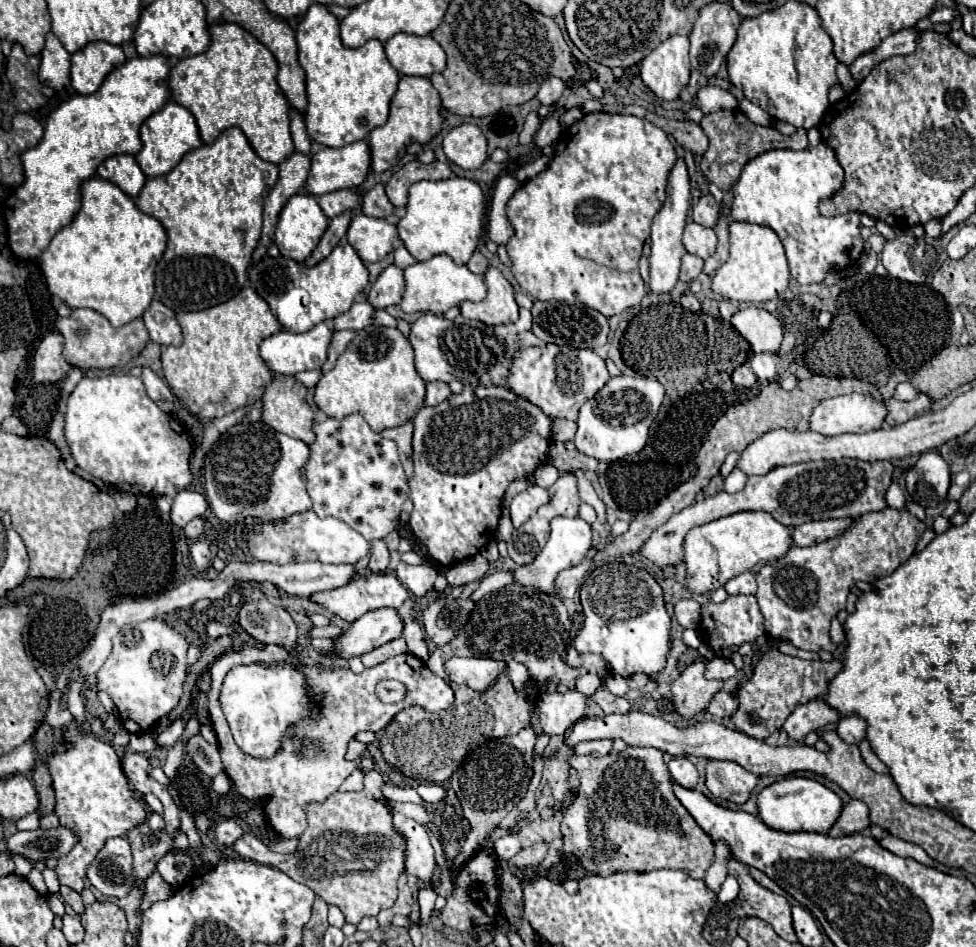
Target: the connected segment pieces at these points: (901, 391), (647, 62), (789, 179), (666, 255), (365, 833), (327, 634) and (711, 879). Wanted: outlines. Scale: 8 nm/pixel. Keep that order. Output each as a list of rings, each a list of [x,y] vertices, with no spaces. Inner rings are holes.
[[[898,384],[894,398],[896,400],[914,400],[918,396],[918,390],[912,384]]]
[[[670,36],[642,60],[640,76],[658,98],[678,100],[682,88],[688,84],[688,48],[688,36]]]
[[[820,142],[816,148],[806,150],[776,150],[776,152],[764,152],[764,156],[756,156],[756,160],[750,160],[744,166],[744,172],[740,174],[740,180],[734,184],[734,202],[732,202],[732,218],[740,222],[752,222],[760,226],[772,228],[778,238],[784,244],[790,276],[798,284],[814,284],[824,282],[824,276],[828,270],[836,268],[842,270],[854,262],[858,262],[864,240],[860,236],[860,214],[844,214],[834,218],[824,218],[818,212],[818,204],[822,198],[830,198],[834,192],[838,192],[844,184],[844,170],[838,164],[838,158],[830,146]]]
[[[678,158],[674,168],[668,174],[666,200],[652,220],[652,254],[650,254],[650,284],[648,284],[648,288],[656,294],[670,292],[678,280],[680,260],[686,254],[686,248],[682,244],[682,232],[686,226],[688,208],[690,208],[690,178],[688,178],[684,160]]]
[[[370,770],[360,792],[334,792],[324,802],[306,804],[308,828],[300,836],[294,854],[278,858],[256,836],[242,836],[232,850],[242,858],[274,866],[296,882],[306,884],[328,904],[336,904],[344,912],[346,922],[358,924],[364,916],[376,916],[382,908],[394,906],[398,876],[404,872],[404,836],[392,828],[392,812],[382,796],[382,786],[382,774]],[[354,834],[360,838],[352,840]]]
[[[326,626],[326,628],[312,628],[310,636],[312,638],[332,638],[332,640],[336,640],[336,638],[340,638],[342,632],[344,632],[344,628],[340,628],[340,626]]]
[[[724,840],[716,842],[716,852],[714,852],[714,862],[708,868],[704,882],[708,888],[712,888],[714,892],[720,892],[720,884],[724,882],[728,874],[728,844]]]

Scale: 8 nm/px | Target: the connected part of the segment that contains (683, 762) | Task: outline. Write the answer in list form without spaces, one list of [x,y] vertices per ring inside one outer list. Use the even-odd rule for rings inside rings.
[[[678,756],[674,760],[668,762],[668,770],[670,770],[670,776],[676,784],[680,784],[682,788],[694,788],[696,782],[698,782],[698,772],[696,772],[696,766],[684,758],[684,756]]]

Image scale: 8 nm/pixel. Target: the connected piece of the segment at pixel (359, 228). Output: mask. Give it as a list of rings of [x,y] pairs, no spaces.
[[[360,212],[352,218],[346,236],[364,262],[378,262],[394,250],[398,230],[396,224],[390,224],[384,218],[370,218]]]

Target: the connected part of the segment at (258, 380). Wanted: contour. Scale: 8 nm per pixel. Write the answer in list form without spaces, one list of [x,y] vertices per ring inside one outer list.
[[[244,288],[232,300],[208,310],[180,312],[178,322],[184,332],[184,344],[162,348],[164,378],[194,416],[200,420],[222,418],[248,406],[248,402],[260,400],[274,374],[260,358],[258,346],[264,338],[282,330],[282,324],[256,290]]]

